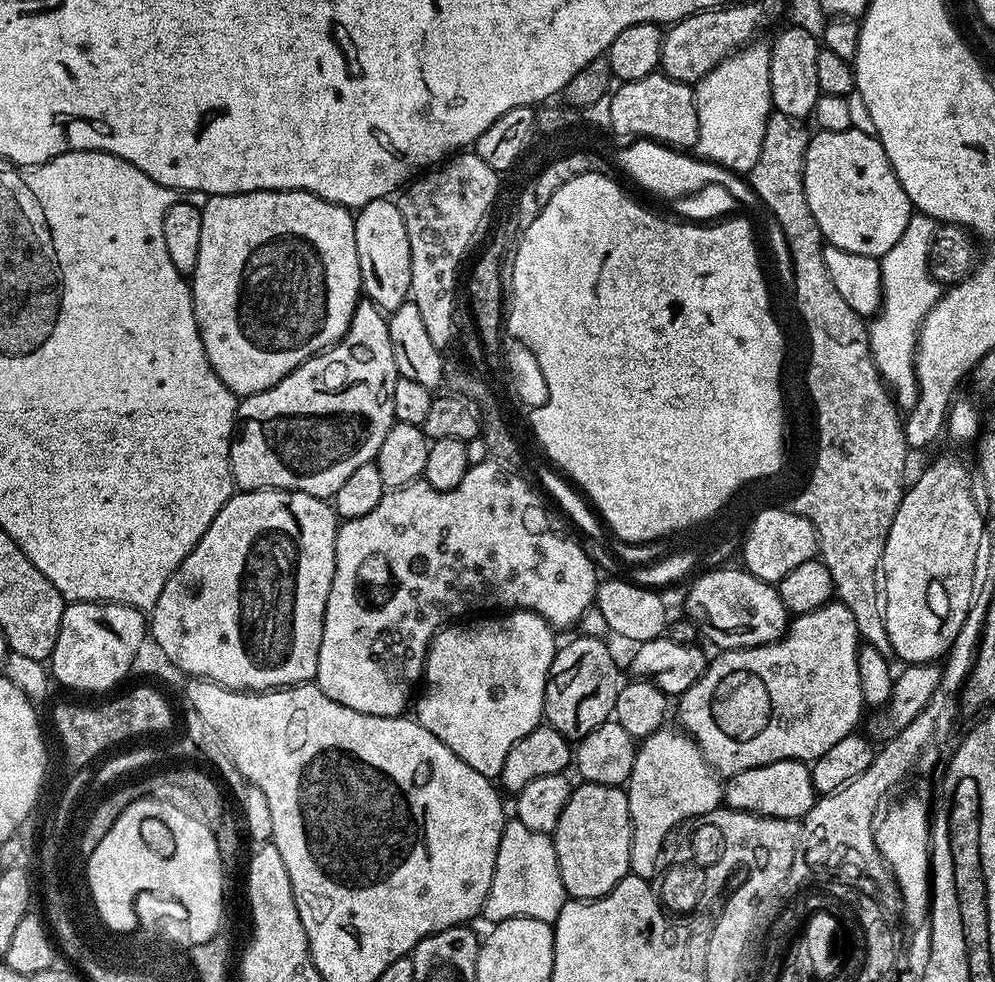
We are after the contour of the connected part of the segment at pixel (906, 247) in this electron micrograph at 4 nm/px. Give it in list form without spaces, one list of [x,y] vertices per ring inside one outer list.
[[[914,214],[906,231],[885,256],[879,257],[882,270],[882,302],[868,324],[868,341],[880,377],[888,385],[897,405],[911,410],[916,404],[916,341],[926,314],[940,301],[942,286],[930,274],[928,255],[938,227],[931,216]]]

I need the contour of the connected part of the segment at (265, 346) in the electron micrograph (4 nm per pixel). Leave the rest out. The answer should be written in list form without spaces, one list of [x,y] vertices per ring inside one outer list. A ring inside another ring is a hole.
[[[239,192],[229,196],[210,196],[203,201],[200,208],[202,214],[202,243],[198,246],[198,266],[190,274],[192,305],[196,315],[196,325],[202,338],[202,346],[206,350],[206,358],[218,374],[221,382],[232,391],[237,398],[253,396],[286,378],[302,362],[317,356],[325,348],[340,343],[341,338],[352,321],[352,315],[362,296],[360,286],[360,267],[358,266],[358,246],[354,242],[353,213],[334,202],[326,202],[326,198],[318,198],[313,192]]]

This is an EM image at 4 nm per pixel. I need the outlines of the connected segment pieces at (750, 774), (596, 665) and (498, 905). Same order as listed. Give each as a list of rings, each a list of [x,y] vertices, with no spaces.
[[[779,760],[766,766],[742,770],[727,777],[723,785],[723,803],[740,812],[754,812],[757,816],[772,816],[783,820],[800,820],[808,813],[810,806],[818,799],[812,785],[812,770],[802,760]]]
[[[577,635],[576,640],[569,644],[561,643],[552,660],[552,673],[548,678],[548,685],[544,691],[544,720],[547,727],[558,730],[569,742],[579,742],[583,736],[590,734],[598,726],[602,726],[612,716],[614,702],[618,698],[622,687],[620,668],[608,649],[607,639],[599,640],[593,636]]]
[[[505,819],[502,842],[498,842],[498,858],[494,862],[494,878],[482,909],[483,919],[488,919],[492,926],[515,916],[538,918],[538,922],[555,925],[567,899],[569,894],[562,886],[551,835],[530,830],[530,826],[522,826],[518,819]]]

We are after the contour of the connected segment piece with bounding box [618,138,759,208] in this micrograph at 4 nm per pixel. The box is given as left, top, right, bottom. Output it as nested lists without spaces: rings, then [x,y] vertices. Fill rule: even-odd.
[[[640,138],[629,144],[631,145],[621,150],[618,162],[630,177],[654,194],[668,196],[670,200],[675,200],[698,191],[706,185],[718,184],[724,186],[741,207],[759,205],[759,196],[756,191],[739,173],[731,172],[712,161],[704,161],[689,153],[658,144],[656,141]]]

